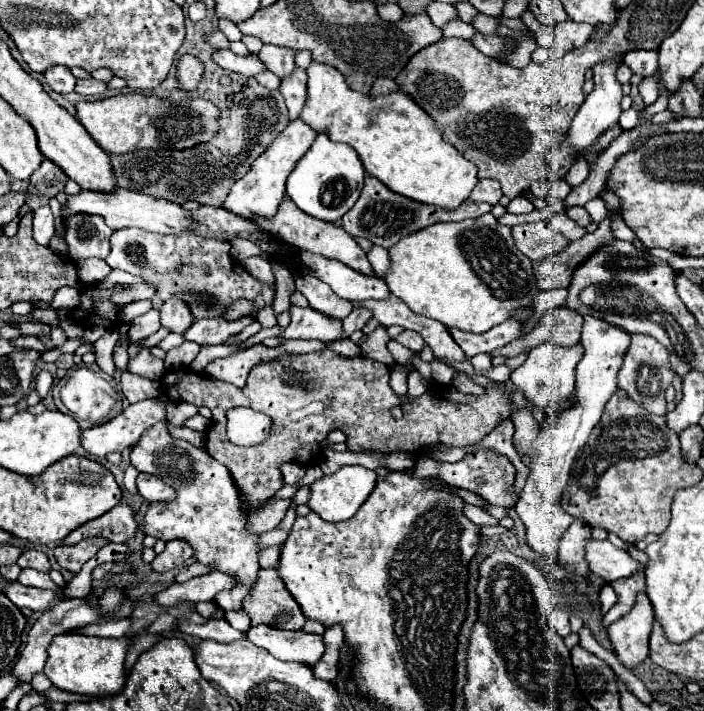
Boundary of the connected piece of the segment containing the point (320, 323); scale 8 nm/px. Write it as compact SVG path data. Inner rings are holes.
M290 305L290 325L282 331L286 339L318 339L324 343L340 341L342 337L342 321L332 319L312 307L294 307Z

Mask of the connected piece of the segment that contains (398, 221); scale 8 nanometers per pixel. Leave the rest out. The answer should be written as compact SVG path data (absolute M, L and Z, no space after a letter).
M366 177L364 189L362 189L362 197L342 217L342 227L352 237L366 237L374 245L390 249L402 237L412 235L414 231L426 229L428 225L434 225L434 223L440 223L440 221L462 221L466 217L480 217L480 215L488 213L490 209L492 209L492 205L488 205L488 203L470 203L470 201L464 201L458 209L446 211L446 209L440 209L440 207L434 207L434 205L418 203L414 199L406 199L404 195L398 195L398 193L390 191L382 181L378 181L374 177Z

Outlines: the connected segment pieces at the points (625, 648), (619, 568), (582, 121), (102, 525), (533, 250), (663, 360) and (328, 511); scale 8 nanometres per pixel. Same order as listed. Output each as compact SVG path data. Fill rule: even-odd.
M644 591L636 593L632 609L608 627L608 635L618 661L632 669L648 657L648 637L652 631L654 613Z
M588 539L584 551L590 571L602 577L606 583L612 583L616 579L632 575L638 569L644 569L634 559L630 559L630 555L624 549L614 547L610 541Z
M616 55L616 57L612 57L612 59L606 59L606 61L602 61L602 63L596 63L596 65L592 67L592 73L594 73L594 91L586 97L586 101L584 101L582 107L578 109L578 113L576 113L576 117L574 117L574 121L572 121L572 127L570 127L570 131L568 131L568 137L566 137L566 141L562 143L562 147L556 149L554 153L546 155L548 167L550 167L550 171L552 171L552 177L550 177L552 181L556 181L556 179L560 177L558 171L560 171L566 155L576 155L576 157L578 157L578 155L582 153L582 149L588 147L588 145L592 145L604 129L608 129L610 125L614 125L614 123L618 121L618 117L620 117L620 113L622 113L622 109L620 109L622 85L620 85L618 79L616 79L616 71L618 71L620 63L622 63L622 59Z
M116 505L108 513L84 523L76 531L72 531L66 539L64 545L74 545L86 537L104 537L114 543L124 543L136 533L136 521L130 511L130 507Z
M546 221L516 225L512 227L512 237L518 249L532 261L556 255L564 251L564 247L570 243L562 233L554 231Z
M632 335L632 345L624 357L622 369L618 373L618 387L628 393L632 401L642 405L646 411L652 411L654 415L666 415L666 401L664 391L672 383L674 371L670 369L668 351L658 343L652 335Z
M348 465L336 471L330 477L322 477L316 483L310 485L312 495L310 495L310 509L316 511L324 521L346 521L350 519L360 505L370 497L370 491L374 491L374 481L378 481L376 471L366 469L362 465Z

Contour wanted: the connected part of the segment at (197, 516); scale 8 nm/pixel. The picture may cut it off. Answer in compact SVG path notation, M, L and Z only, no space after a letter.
M166 419L146 429L146 435L134 445L130 453L130 465L138 471L160 477L164 483L170 483L176 491L172 503L150 503L148 511L142 517L142 531L160 541L182 539L194 547L196 561L222 571L234 579L234 587L216 595L216 605L224 611L240 611L242 601L250 595L250 587L258 579L258 555L260 555L260 535L248 531L250 515L262 511L264 505L244 507L244 497L230 477L230 471L222 467L206 449L194 447L184 439L176 439L168 431Z

